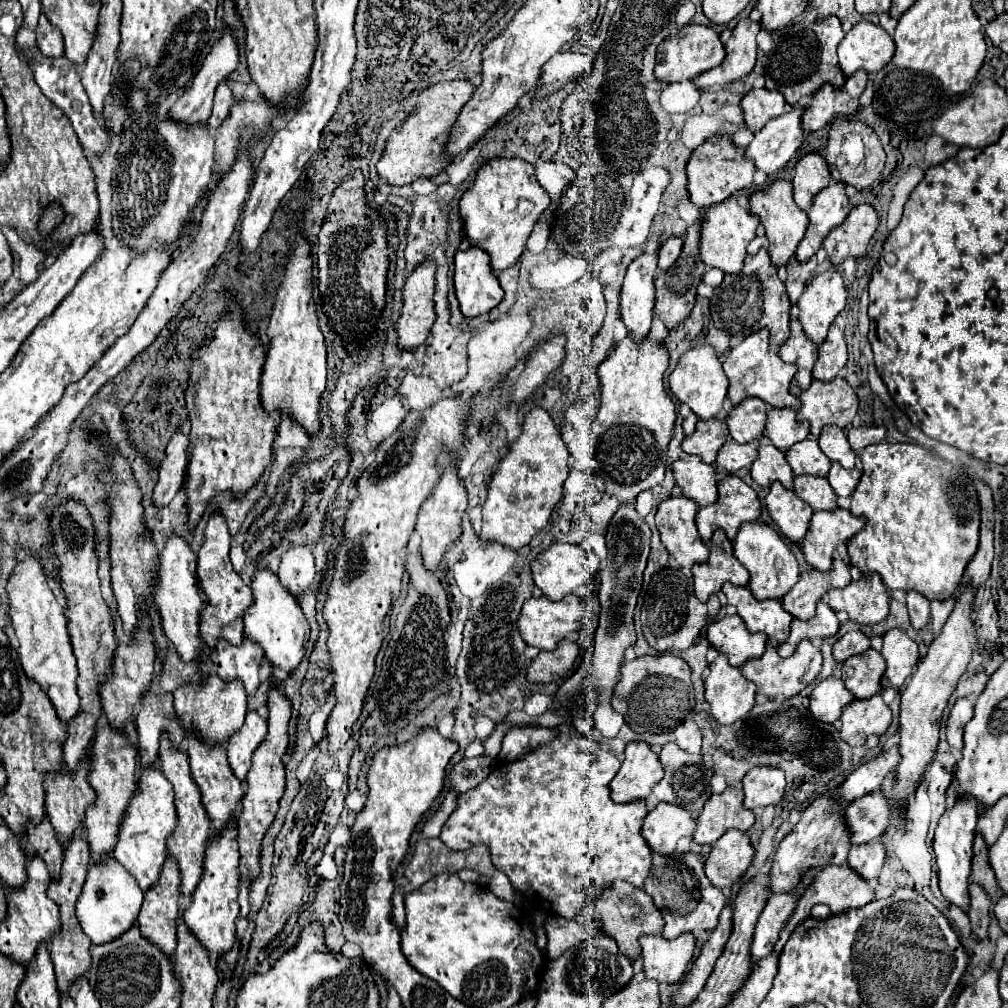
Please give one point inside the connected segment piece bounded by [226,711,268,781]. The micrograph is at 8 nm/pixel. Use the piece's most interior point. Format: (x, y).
(241, 747)

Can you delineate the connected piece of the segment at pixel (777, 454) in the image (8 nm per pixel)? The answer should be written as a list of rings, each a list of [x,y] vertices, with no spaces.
[[[768,441],[760,445],[758,459],[752,463],[750,471],[752,471],[752,479],[762,487],[772,485],[772,481],[780,481],[786,489],[792,489],[792,481],[794,481],[792,467],[788,465],[784,453]]]

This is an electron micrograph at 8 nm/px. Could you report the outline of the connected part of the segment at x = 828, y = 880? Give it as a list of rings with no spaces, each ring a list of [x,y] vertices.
[[[826,865],[824,869],[820,869],[820,871],[816,873],[816,877],[812,879],[810,887],[808,887],[806,893],[802,895],[802,899],[800,899],[800,903],[798,903],[794,915],[792,915],[790,921],[786,923],[786,929],[780,933],[780,939],[778,939],[778,943],[776,943],[774,949],[780,951],[780,949],[786,945],[796,925],[798,925],[800,921],[804,921],[804,919],[810,917],[810,909],[812,909],[816,903],[826,903],[826,905],[832,909],[832,913],[844,913],[844,911],[848,911],[848,909],[852,909],[852,907],[862,907],[862,905],[866,905],[866,903],[870,903],[870,901],[874,901],[874,899],[876,899],[876,895],[874,895],[872,883],[870,883],[870,881],[864,881],[864,877],[860,877],[856,871],[848,869],[848,865],[840,865],[840,867],[838,867],[838,865]]]

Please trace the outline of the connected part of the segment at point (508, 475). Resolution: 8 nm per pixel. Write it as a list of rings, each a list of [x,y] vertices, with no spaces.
[[[540,407],[532,409],[524,419],[522,435],[508,447],[508,455],[498,463],[498,471],[488,485],[488,497],[482,505],[480,539],[496,541],[514,551],[526,547],[548,525],[556,503],[562,499],[564,481],[570,475],[566,459],[566,445],[550,415]]]

